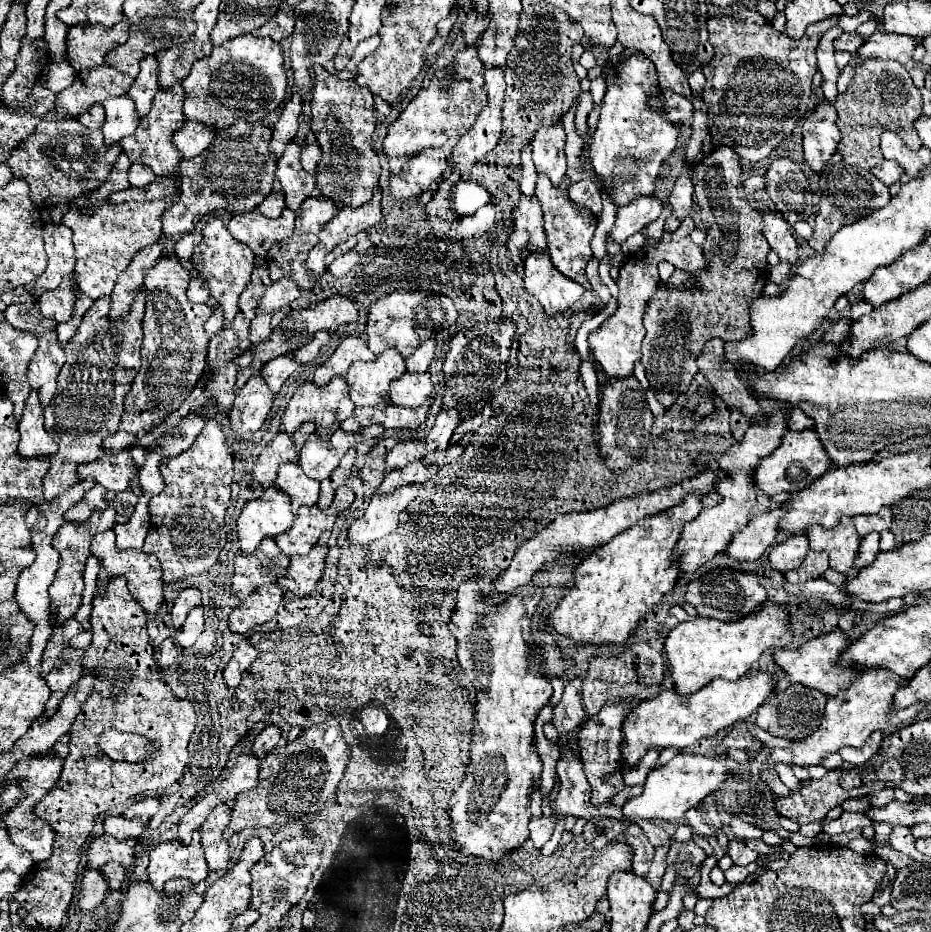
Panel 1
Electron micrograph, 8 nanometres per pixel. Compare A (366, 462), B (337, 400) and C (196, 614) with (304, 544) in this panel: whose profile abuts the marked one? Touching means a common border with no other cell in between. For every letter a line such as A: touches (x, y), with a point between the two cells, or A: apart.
A: touches (329, 506)
B: apart
C: apart

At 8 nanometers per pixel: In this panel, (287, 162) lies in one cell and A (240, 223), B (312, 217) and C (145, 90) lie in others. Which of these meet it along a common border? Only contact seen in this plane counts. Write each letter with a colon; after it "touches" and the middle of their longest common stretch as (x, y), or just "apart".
A: touches (290, 208)
B: touches (304, 200)
C: apart

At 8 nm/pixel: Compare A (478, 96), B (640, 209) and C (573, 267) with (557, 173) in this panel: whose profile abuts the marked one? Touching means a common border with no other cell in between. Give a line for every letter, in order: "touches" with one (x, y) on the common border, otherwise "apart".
A: apart
B: apart
C: touches (551, 180)

